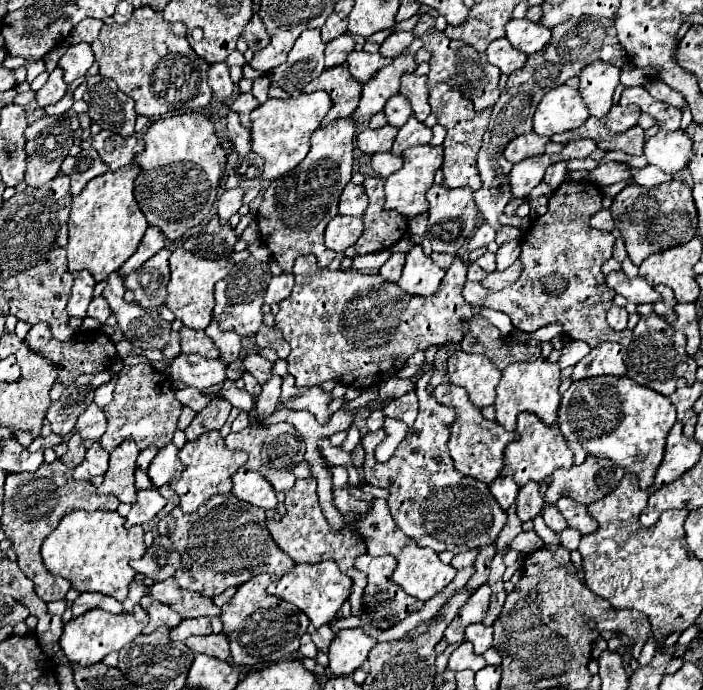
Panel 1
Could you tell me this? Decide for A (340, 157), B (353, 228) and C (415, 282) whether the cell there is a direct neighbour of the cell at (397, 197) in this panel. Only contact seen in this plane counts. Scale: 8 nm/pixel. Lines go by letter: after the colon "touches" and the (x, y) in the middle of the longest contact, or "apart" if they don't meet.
A: apart
B: apart
C: apart

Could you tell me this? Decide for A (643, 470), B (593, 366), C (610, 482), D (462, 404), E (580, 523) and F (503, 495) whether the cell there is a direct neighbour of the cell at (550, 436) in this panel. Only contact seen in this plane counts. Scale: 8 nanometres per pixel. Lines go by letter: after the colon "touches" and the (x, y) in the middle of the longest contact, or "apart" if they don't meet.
A: touches (563, 436)
B: apart
C: touches (562, 468)
D: touches (505, 448)
E: apart
F: touches (511, 478)

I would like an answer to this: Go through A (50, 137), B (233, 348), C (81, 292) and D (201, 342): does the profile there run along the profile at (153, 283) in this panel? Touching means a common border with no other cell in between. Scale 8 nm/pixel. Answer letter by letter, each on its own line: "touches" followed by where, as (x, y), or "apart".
A: apart
B: apart
C: apart
D: apart

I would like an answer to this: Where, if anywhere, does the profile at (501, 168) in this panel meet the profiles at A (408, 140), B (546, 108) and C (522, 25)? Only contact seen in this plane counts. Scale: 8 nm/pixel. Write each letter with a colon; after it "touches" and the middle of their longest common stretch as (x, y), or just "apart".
A: apart
B: touches (540, 100)
C: touches (543, 45)

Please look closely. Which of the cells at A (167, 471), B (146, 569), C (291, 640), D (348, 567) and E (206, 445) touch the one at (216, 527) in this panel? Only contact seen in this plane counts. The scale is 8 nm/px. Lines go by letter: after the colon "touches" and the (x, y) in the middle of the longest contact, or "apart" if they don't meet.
A: apart
B: touches (174, 549)
C: touches (248, 580)
D: touches (276, 544)
E: touches (202, 504)

